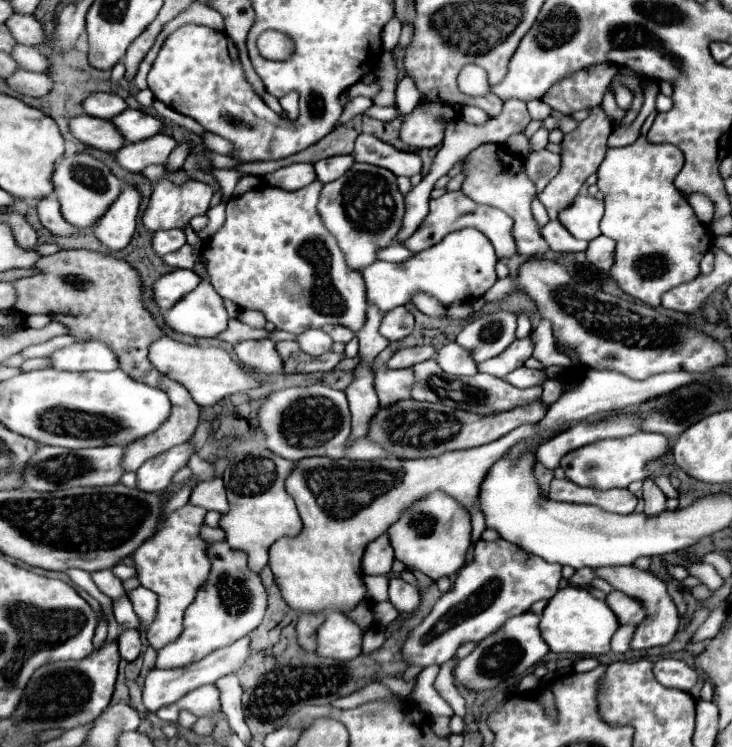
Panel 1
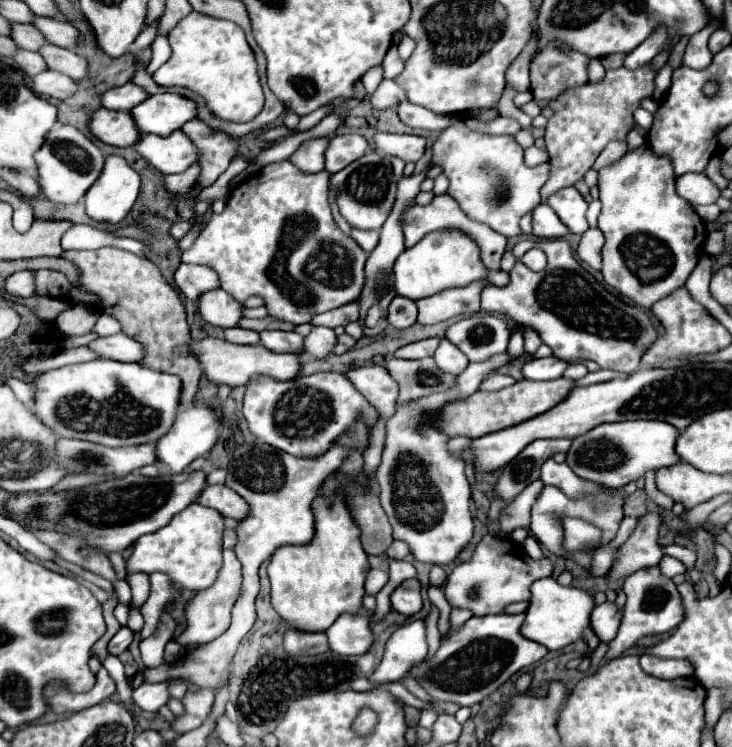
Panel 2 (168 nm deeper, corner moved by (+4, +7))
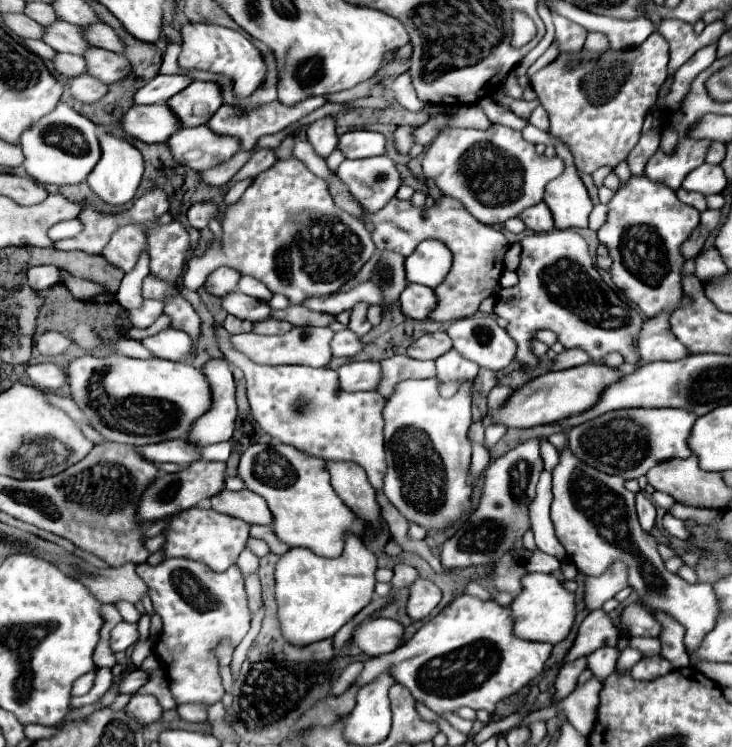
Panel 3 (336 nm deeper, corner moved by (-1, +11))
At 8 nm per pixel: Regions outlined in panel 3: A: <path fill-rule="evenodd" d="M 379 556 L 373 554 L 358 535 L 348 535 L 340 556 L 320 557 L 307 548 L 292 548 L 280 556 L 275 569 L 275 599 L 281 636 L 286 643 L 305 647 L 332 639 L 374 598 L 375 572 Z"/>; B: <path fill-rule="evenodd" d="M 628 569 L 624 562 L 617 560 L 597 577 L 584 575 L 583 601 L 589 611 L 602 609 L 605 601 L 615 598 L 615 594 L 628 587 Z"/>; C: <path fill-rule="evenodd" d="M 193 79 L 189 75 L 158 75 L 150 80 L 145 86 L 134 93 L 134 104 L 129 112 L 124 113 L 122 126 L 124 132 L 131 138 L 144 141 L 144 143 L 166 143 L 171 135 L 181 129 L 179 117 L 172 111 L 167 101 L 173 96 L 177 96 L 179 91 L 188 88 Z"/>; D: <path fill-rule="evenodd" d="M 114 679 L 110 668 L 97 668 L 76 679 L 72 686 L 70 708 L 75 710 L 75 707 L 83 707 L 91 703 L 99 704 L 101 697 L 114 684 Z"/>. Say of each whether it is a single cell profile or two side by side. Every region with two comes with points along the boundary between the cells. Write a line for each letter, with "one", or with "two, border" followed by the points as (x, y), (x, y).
A: one
B: one
C: two, border (166, 103), (150, 103), (134, 104)
D: two, border (95, 669), (92, 685), (87, 692), (82, 695), (72, 696)

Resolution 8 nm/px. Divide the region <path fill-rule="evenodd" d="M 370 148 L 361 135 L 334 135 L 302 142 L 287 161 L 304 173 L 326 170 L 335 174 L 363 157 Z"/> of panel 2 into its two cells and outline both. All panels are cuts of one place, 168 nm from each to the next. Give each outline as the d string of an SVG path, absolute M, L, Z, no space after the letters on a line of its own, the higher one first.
M334 135L324 152L325 170L335 174L370 150L371 145L361 135Z
M315 138L302 142L302 144L288 157L292 165L304 173L318 173L325 170L324 152L329 138Z

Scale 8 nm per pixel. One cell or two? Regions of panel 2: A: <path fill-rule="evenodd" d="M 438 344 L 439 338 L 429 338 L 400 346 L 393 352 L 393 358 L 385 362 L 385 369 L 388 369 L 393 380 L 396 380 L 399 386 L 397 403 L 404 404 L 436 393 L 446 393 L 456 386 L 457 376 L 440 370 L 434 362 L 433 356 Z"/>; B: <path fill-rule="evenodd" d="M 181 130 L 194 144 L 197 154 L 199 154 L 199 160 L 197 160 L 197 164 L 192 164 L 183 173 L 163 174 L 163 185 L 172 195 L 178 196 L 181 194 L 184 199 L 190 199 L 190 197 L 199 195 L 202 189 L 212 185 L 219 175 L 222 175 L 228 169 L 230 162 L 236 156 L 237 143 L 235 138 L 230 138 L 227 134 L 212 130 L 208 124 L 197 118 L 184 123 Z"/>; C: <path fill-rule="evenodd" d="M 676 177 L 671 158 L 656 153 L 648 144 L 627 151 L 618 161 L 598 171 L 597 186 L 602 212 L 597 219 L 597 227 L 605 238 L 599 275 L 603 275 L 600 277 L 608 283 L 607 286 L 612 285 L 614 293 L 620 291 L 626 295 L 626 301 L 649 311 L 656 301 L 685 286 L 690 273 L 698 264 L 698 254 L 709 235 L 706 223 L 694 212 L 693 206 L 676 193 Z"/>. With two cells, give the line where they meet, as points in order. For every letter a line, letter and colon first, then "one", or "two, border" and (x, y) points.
A: two, border (432, 356), (413, 359), (393, 358)
B: two, border (197, 164), (199, 175), (191, 189), (181, 194)
C: one

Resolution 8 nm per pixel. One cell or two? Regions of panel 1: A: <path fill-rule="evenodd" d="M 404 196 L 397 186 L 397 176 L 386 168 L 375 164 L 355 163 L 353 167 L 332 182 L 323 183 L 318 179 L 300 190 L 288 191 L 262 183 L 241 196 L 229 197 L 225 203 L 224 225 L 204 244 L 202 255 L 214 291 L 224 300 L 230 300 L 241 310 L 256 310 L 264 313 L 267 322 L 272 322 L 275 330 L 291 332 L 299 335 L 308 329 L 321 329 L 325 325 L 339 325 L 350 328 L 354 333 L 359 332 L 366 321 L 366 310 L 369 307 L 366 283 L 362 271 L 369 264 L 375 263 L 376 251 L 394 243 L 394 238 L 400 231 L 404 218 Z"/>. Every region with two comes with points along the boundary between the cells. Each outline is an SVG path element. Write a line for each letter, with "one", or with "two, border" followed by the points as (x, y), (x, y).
A: two, border (324, 183), (319, 191), (317, 212), (323, 225), (335, 237), (347, 265), (360, 271)

